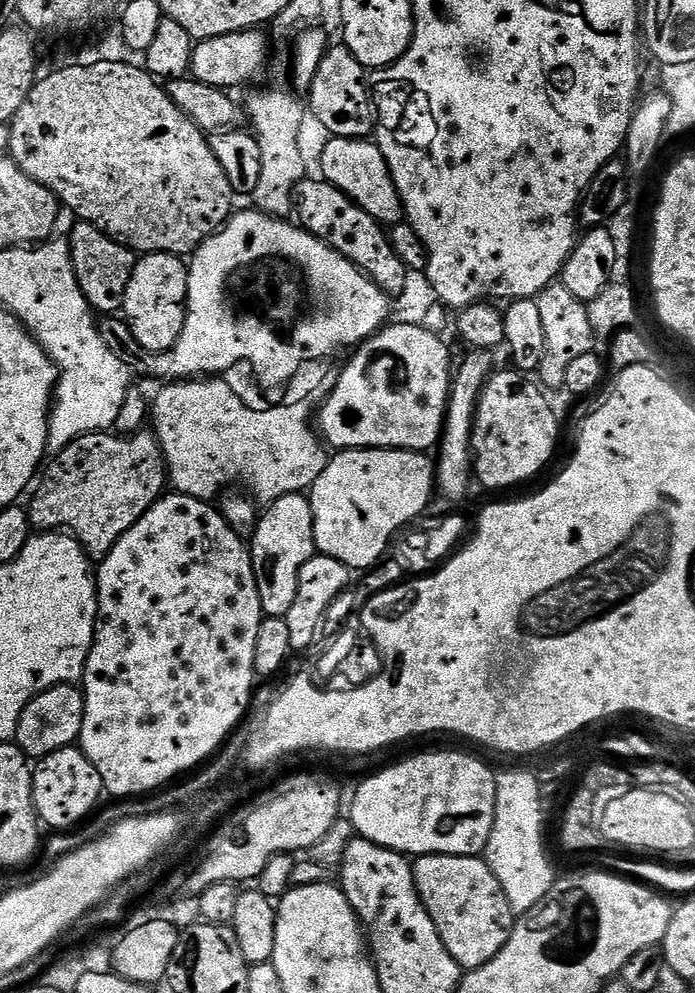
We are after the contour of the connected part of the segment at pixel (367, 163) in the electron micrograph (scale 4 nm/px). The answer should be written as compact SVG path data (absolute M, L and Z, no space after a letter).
M341 136L329 139L329 144L320 152L320 168L323 179L342 190L366 214L370 214L378 223L391 226L405 219L404 203L392 175L388 169L382 150L371 139L347 140Z

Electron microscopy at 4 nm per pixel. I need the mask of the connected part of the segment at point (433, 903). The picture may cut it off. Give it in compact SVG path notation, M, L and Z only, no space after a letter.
M417 856L412 864L412 873L424 908L430 914L446 950L450 950L454 962L458 962L461 969L482 967L500 953L502 946L506 946L512 933L514 913L487 859L480 856Z

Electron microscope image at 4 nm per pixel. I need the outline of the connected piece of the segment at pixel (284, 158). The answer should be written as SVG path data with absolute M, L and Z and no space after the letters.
M272 88L269 90L269 92L256 92L253 94L252 97L249 98L248 104L246 103L246 116L247 119L250 121L252 120L252 125L250 125L251 131L254 133L256 137L256 141L258 142L258 146L262 150L262 175L258 178L258 186L254 191L252 191L251 199L253 201L256 200L255 207L259 209L259 211L265 212L268 216L275 216L277 218L288 218L293 215L292 211L292 192L296 189L296 183L298 181L305 179L306 173L304 172L308 168L308 164L306 161L304 161L304 152L302 149L300 149L300 127L304 124L304 112L306 116L306 108L303 103L302 105L299 104L298 101L295 100L294 97L291 96L288 92L283 92L280 88Z

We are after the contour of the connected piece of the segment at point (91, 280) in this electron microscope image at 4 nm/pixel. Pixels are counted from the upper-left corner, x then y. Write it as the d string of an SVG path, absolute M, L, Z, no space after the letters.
M73 223L72 236L67 237L72 251L74 274L78 278L78 286L82 286L82 294L88 305L100 314L116 314L124 307L126 286L130 286L130 274L138 259L137 253L111 240L102 230L92 224Z

